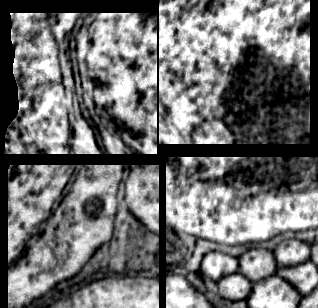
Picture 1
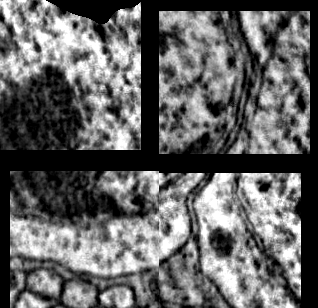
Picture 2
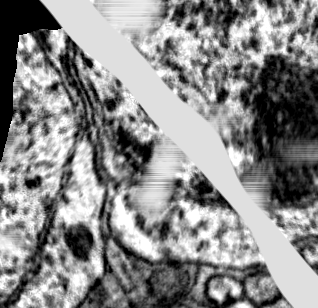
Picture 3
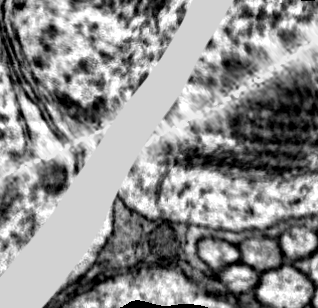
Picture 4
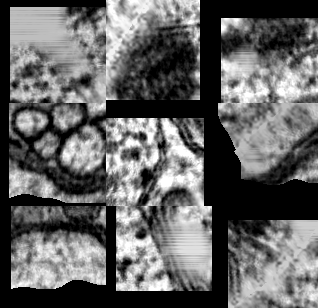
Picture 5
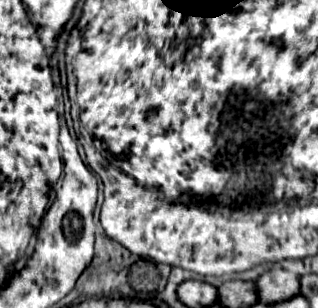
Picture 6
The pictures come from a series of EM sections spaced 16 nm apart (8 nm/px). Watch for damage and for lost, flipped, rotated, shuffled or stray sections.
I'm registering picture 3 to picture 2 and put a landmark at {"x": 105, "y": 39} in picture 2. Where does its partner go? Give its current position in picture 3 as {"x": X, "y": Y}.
{"x": 225, "y": 25}

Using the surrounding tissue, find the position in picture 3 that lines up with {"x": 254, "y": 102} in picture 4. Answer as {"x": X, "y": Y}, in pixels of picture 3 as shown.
{"x": 274, "y": 106}

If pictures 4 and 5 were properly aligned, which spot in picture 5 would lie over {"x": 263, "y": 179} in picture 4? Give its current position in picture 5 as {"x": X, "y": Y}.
{"x": 277, "y": 60}

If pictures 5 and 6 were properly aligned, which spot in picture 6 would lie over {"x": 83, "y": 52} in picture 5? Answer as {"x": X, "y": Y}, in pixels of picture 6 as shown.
{"x": 175, "y": 98}

